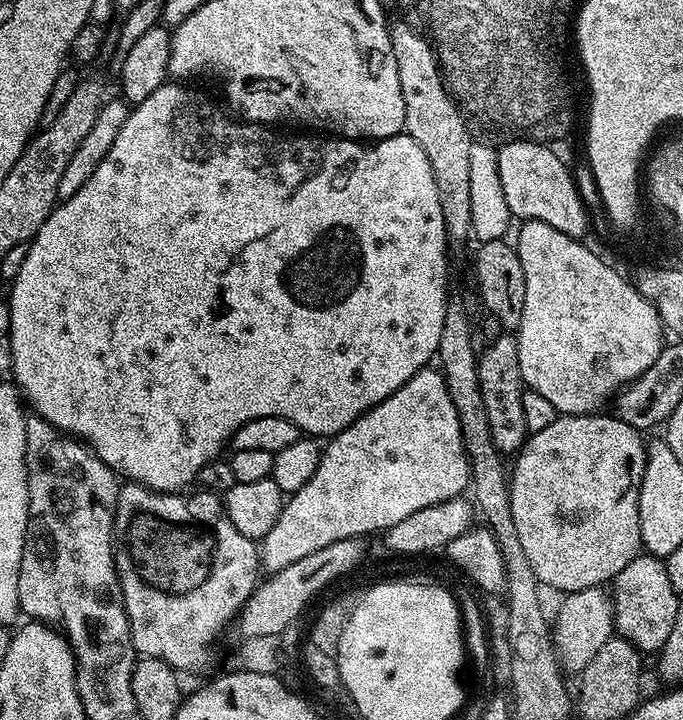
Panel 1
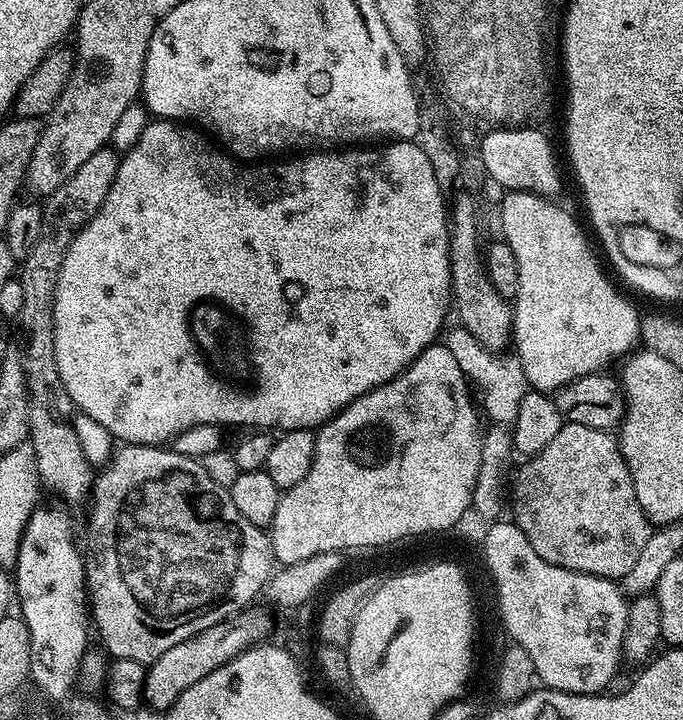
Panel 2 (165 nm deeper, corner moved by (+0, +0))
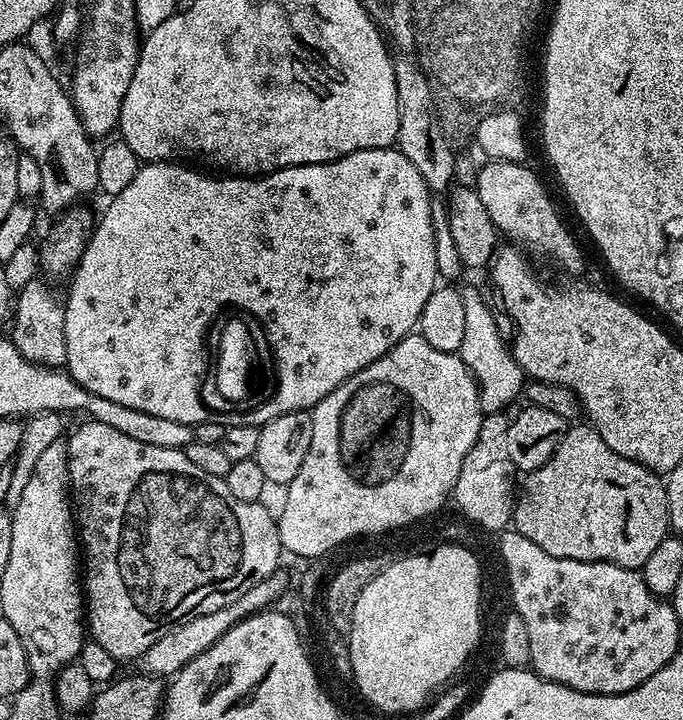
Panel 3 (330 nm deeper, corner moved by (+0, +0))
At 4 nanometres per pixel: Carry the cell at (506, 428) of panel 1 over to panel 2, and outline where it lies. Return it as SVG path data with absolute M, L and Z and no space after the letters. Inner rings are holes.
M457 191L450 200L448 214L448 257L450 258L450 278L452 279L451 303L459 327L466 329L486 350L503 353L504 348L513 343L512 310L513 305L503 300L494 290L488 273L484 271L480 228L476 225L476 200L468 192Z

